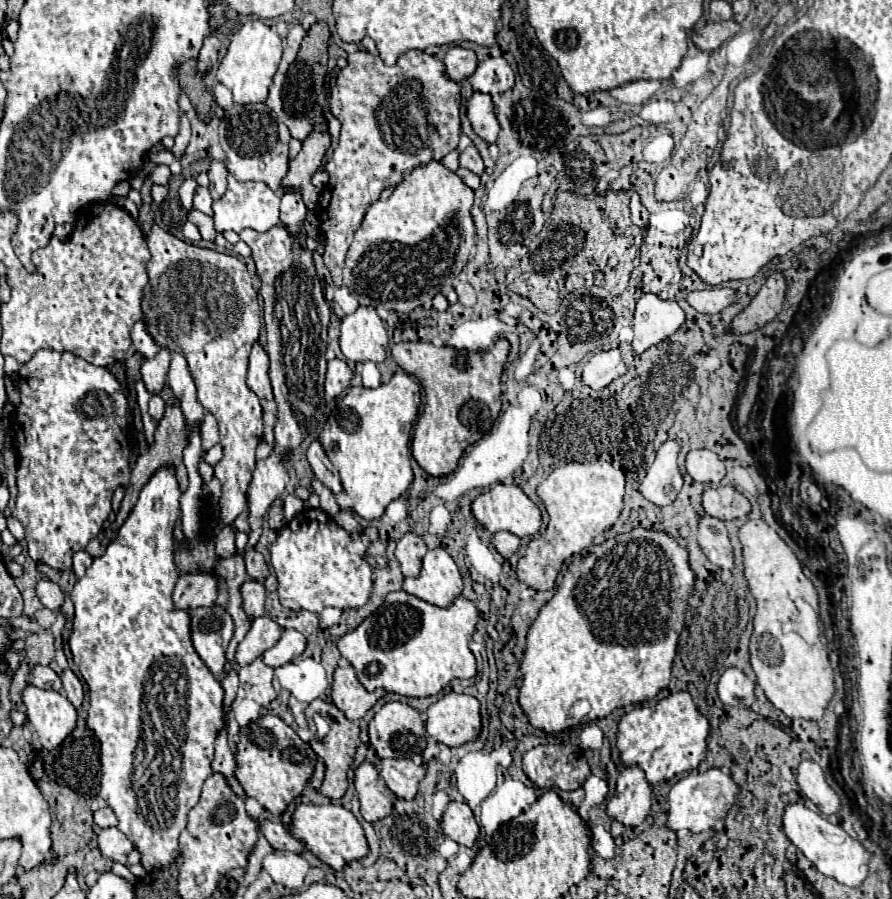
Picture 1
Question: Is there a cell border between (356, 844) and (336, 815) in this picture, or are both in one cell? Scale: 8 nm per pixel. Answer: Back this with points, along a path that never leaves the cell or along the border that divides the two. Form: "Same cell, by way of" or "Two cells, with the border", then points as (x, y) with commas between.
Same cell, by way of (350, 822)

